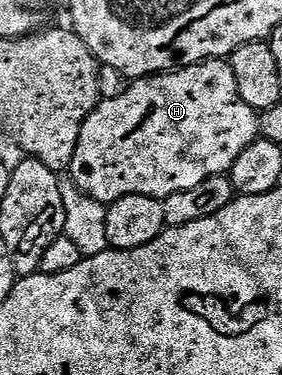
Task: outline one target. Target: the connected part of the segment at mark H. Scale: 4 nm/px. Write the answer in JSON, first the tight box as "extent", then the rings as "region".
{"extent":[68,58,259,204],"region":[[[210,58],[204,62],[198,62],[196,66],[186,66],[172,72],[154,74],[148,78],[138,78],[130,86],[133,87],[130,90],[123,91],[118,98],[109,98],[106,102],[105,99],[98,101],[97,107],[85,117],[85,123],[81,125],[81,131],[77,137],[77,146],[73,149],[69,159],[68,173],[71,175],[72,182],[84,194],[95,199],[96,202],[112,204],[118,202],[121,198],[135,196],[136,194],[163,200],[175,192],[183,192],[187,188],[195,188],[195,184],[203,184],[203,180],[207,180],[216,174],[228,175],[232,171],[239,155],[251,143],[256,142],[259,137],[258,111],[249,107],[247,100],[243,100],[243,96],[239,94],[239,84],[235,80],[232,61],[224,58]]]}

